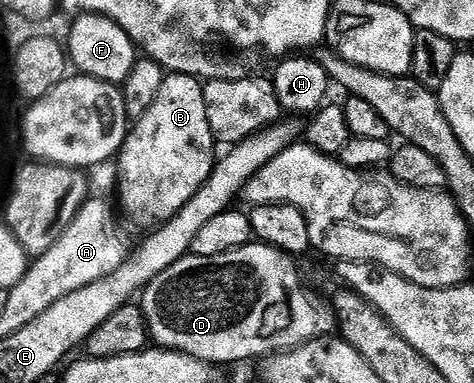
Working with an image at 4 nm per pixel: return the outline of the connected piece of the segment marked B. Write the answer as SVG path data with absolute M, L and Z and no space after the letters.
M172 74L165 75L161 89L158 90L157 96L154 98L153 104L142 114L140 119L129 127L128 136L124 139L124 144L120 147L116 164L116 184L120 187L120 208L143 230L152 230L157 226L169 220L171 216L176 216L182 210L182 206L186 206L186 202L190 202L190 198L194 198L194 194L198 191L205 182L208 181L208 176L218 159L218 143L215 137L212 136L210 122L206 118L206 98L204 97L204 84L199 79L190 75Z

